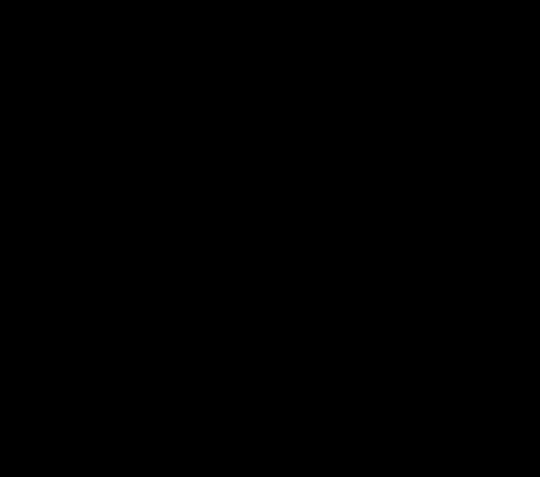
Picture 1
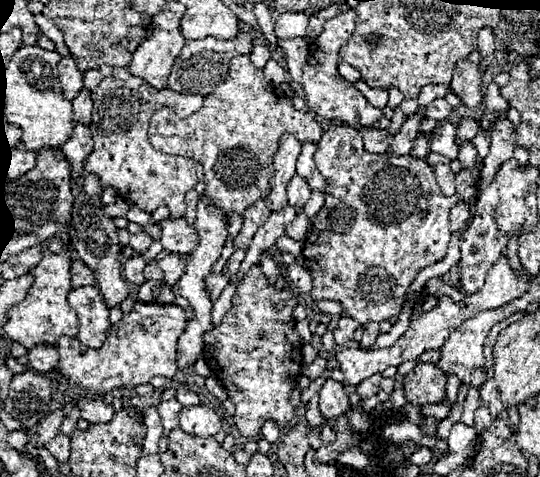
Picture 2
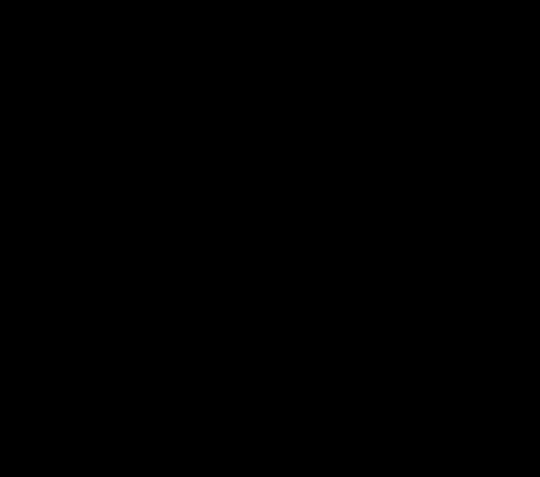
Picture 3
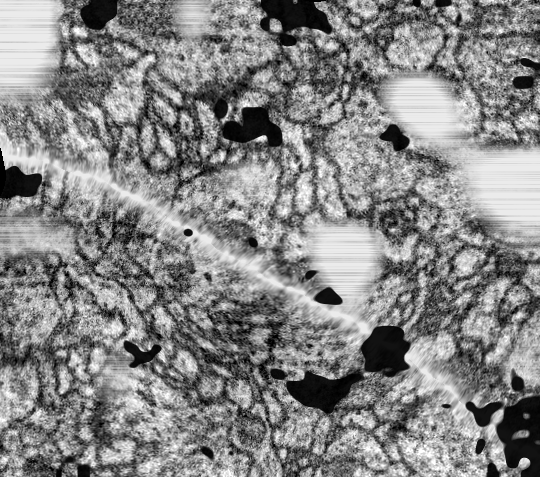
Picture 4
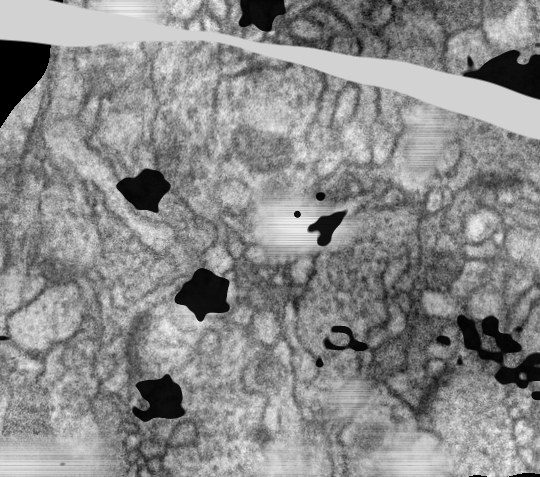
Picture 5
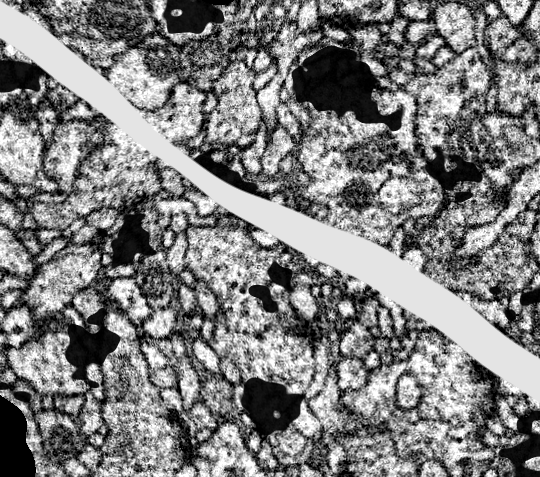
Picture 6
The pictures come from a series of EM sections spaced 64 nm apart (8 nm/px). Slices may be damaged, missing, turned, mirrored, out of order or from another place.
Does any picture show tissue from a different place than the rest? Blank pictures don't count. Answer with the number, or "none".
none

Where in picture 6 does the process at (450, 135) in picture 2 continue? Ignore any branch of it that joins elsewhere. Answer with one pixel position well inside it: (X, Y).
(435, 44)

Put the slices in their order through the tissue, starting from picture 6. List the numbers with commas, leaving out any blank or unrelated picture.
6, 5, 4, 2

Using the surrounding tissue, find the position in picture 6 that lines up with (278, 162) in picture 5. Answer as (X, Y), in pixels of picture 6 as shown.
(352, 166)

